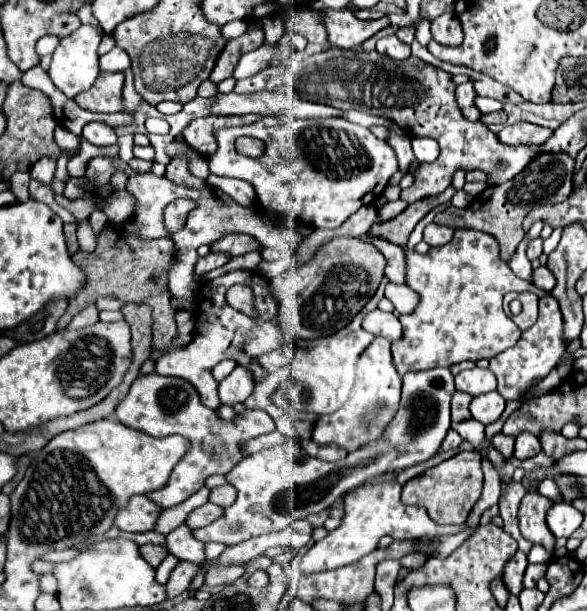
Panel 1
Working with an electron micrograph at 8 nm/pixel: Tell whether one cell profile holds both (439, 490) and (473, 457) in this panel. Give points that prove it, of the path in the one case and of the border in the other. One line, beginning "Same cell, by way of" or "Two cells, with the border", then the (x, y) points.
Same cell, by way of (460, 457)

